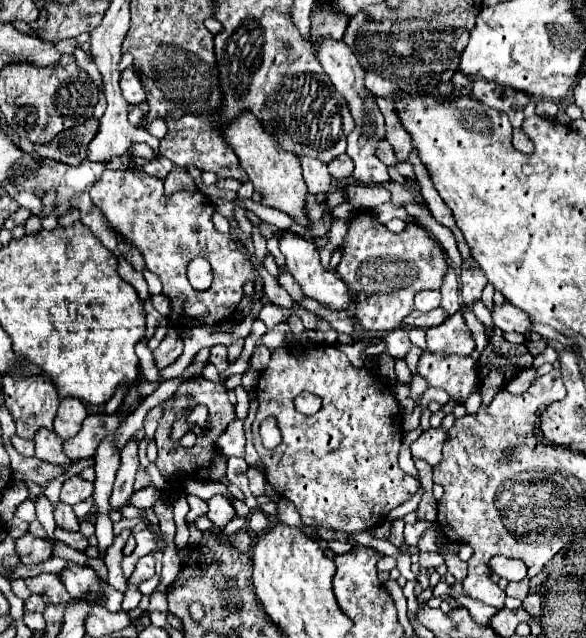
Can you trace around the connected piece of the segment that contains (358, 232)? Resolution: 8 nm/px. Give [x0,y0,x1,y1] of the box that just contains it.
[336,212,448,330]

